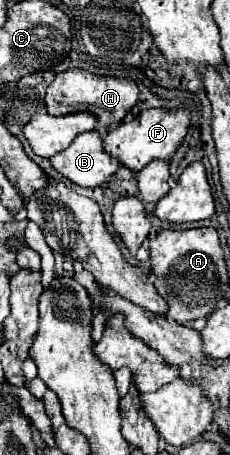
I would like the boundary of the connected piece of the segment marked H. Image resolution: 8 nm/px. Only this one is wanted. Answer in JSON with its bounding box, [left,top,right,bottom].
[46,68,138,126]

